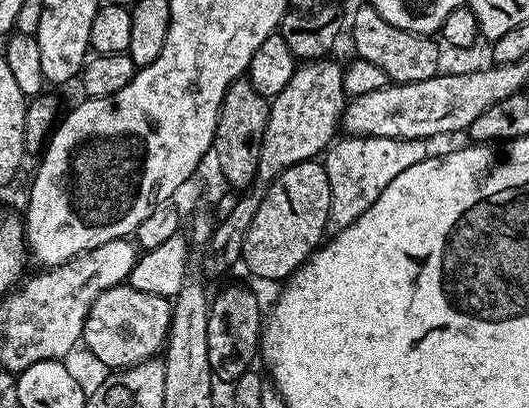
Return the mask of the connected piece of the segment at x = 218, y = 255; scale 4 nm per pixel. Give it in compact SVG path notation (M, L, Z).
M332 59L303 62L294 71L290 83L282 87L278 96L271 98L256 180L251 188L239 194L231 214L213 224L210 239L203 246L202 269L209 278L220 277L227 269L238 265L242 258L242 243L246 243L246 231L250 231L250 223L254 223L254 215L258 215L258 207L272 180L287 165L319 158L333 144L336 129L338 133L342 125L345 104L344 71Z

